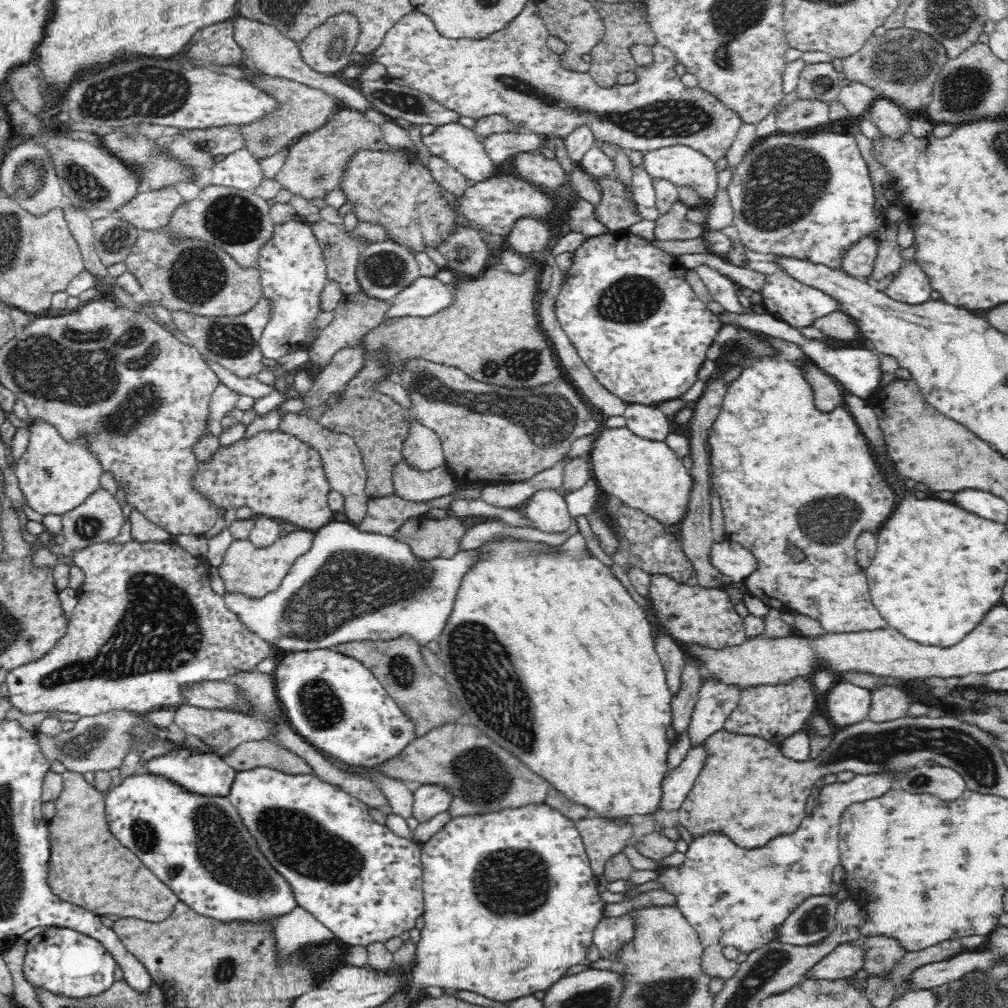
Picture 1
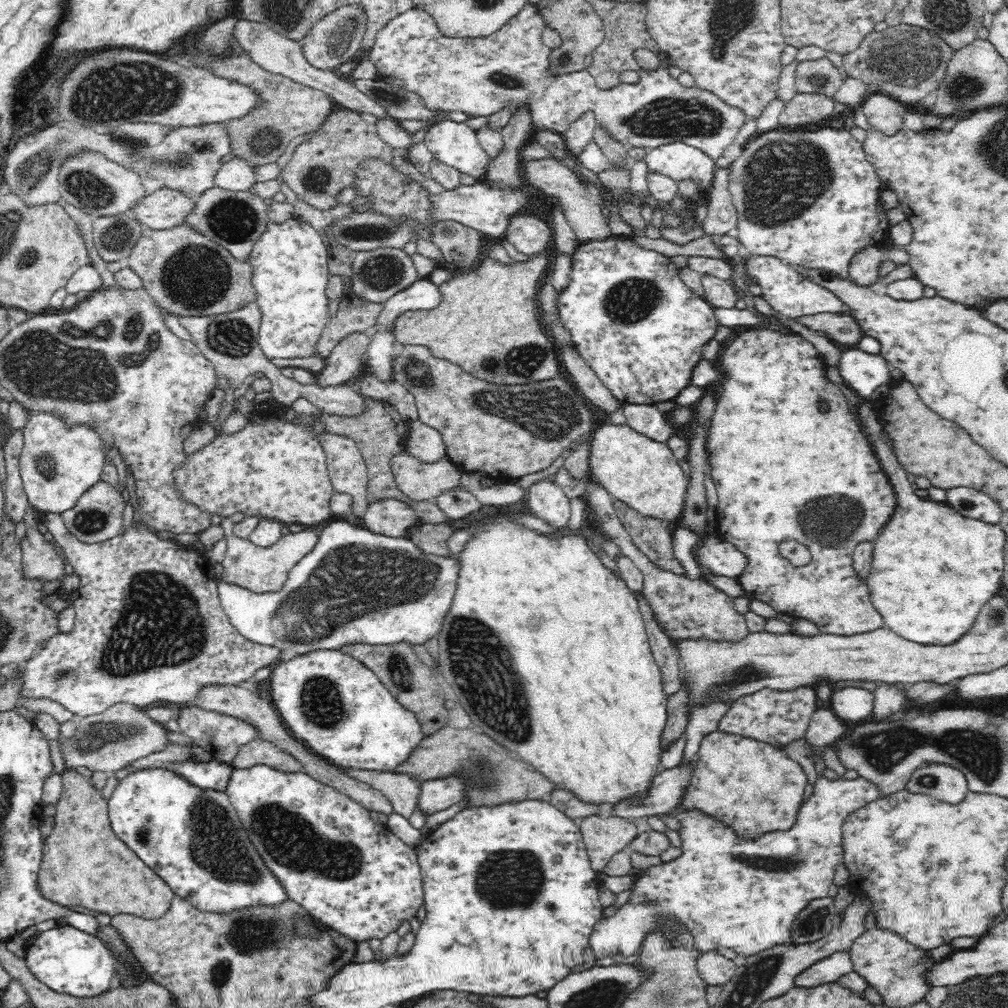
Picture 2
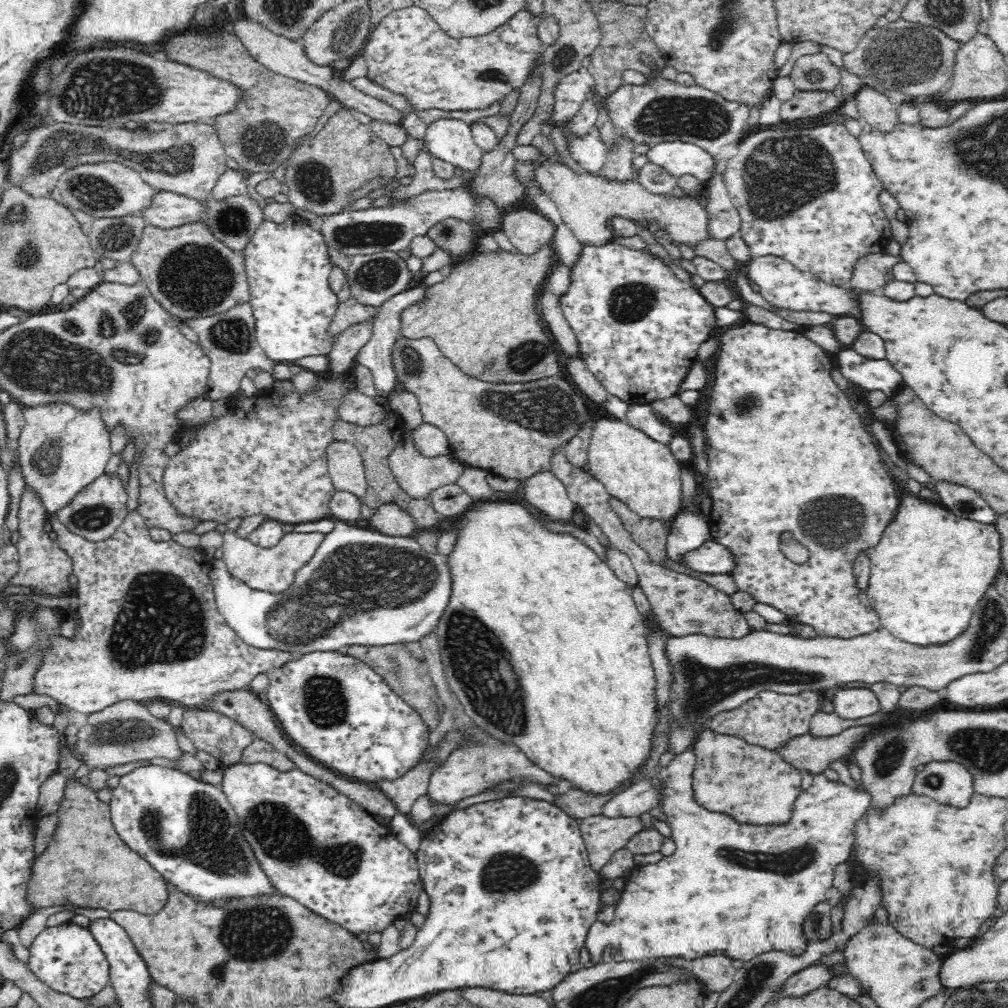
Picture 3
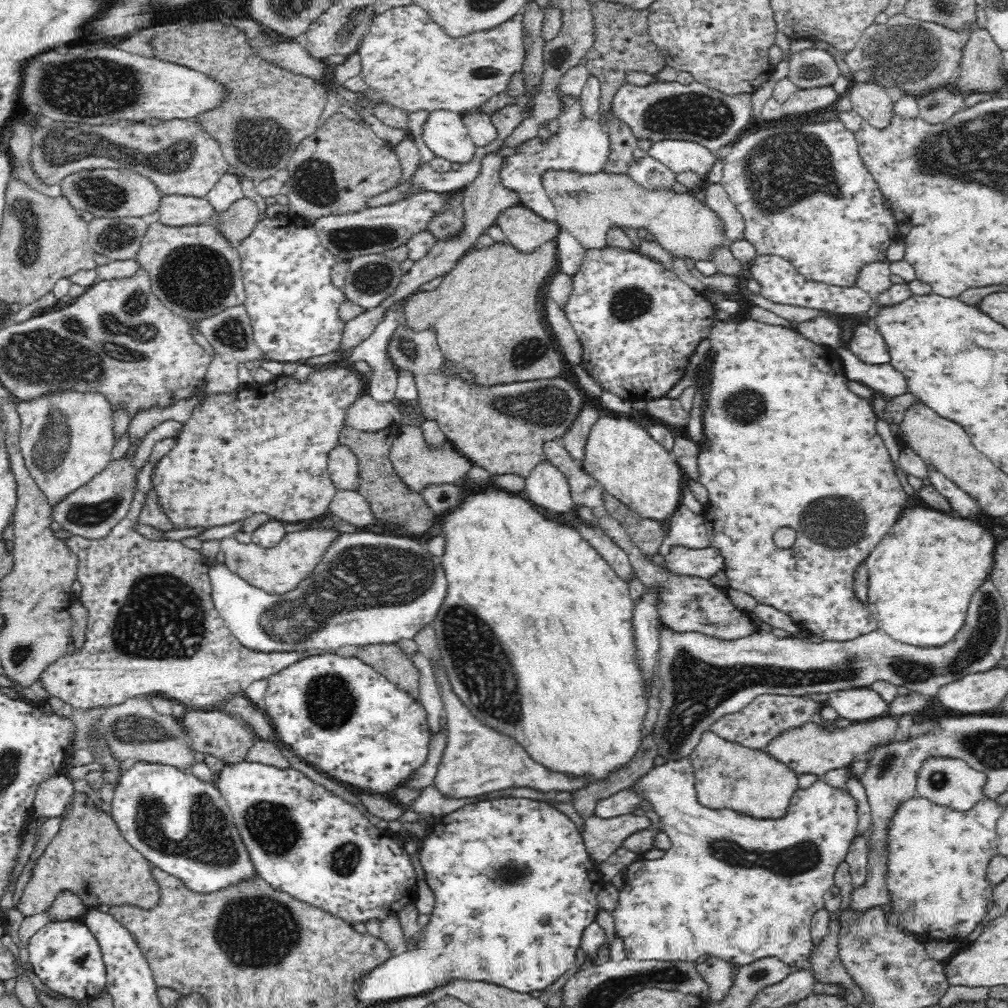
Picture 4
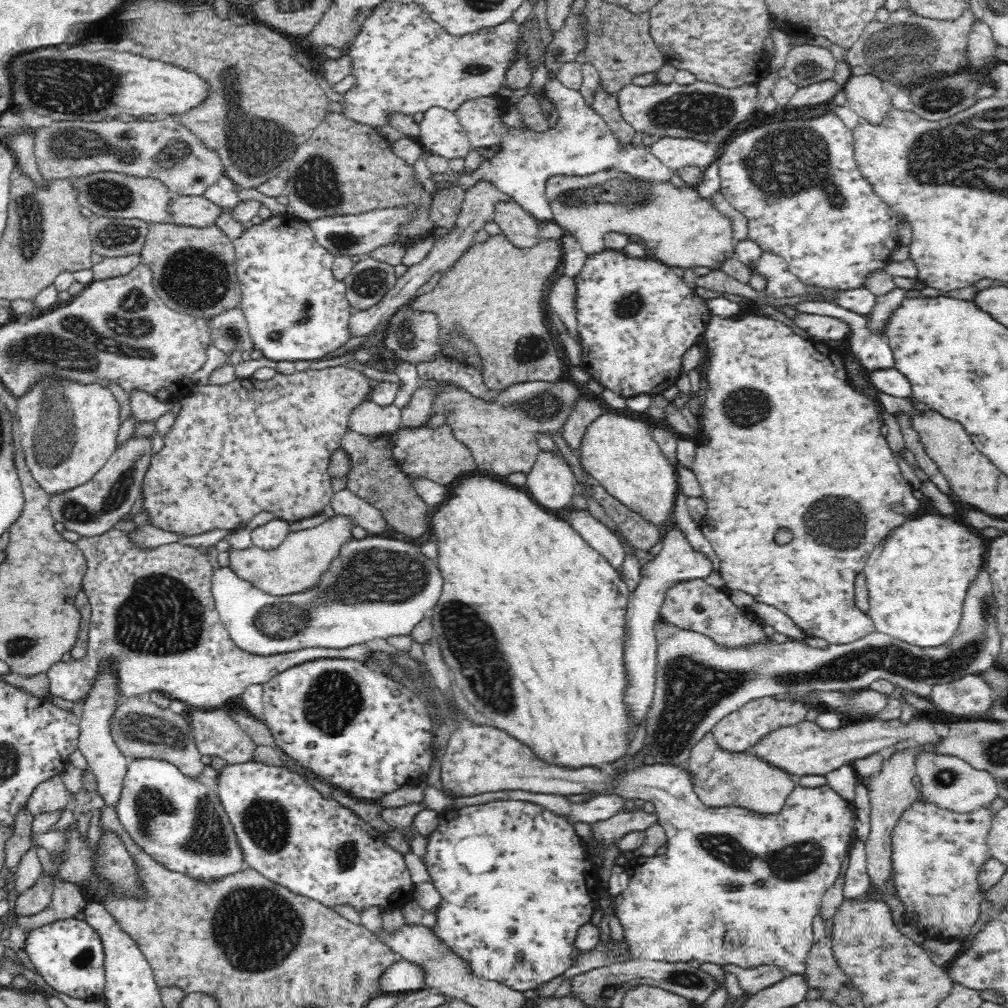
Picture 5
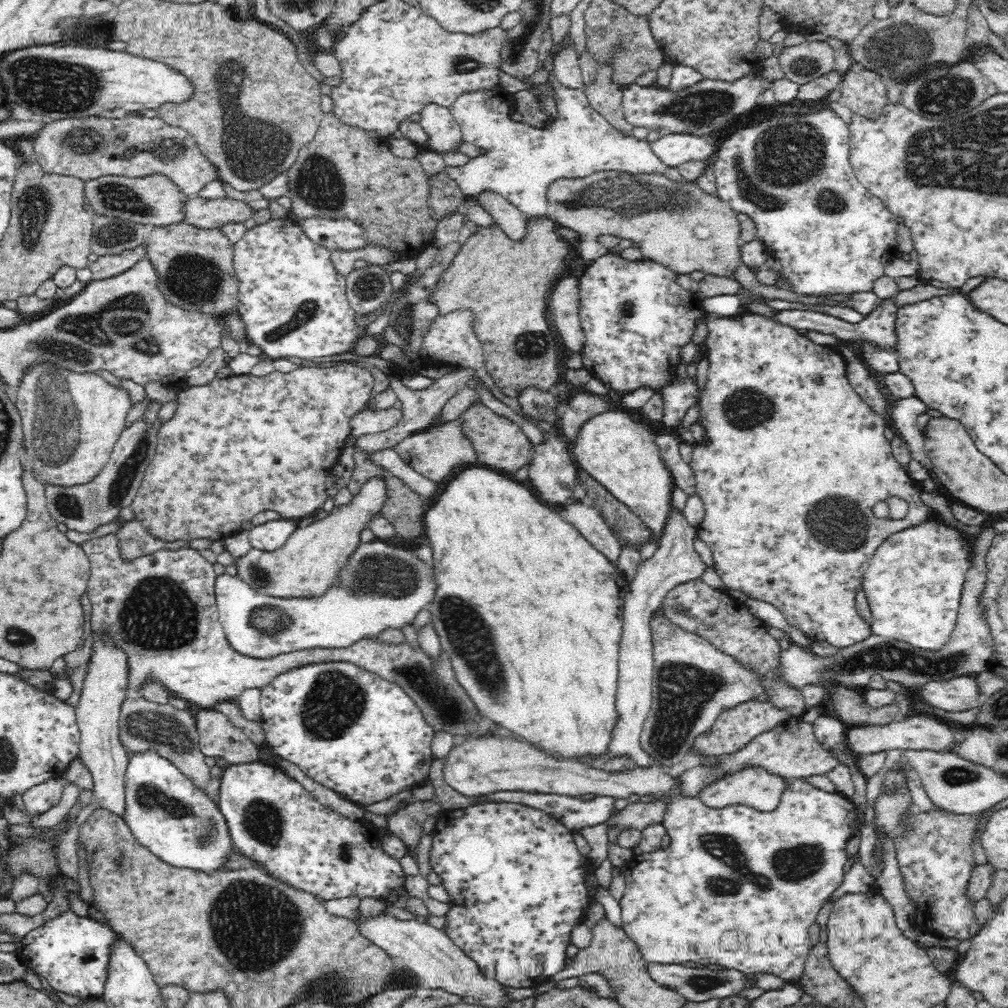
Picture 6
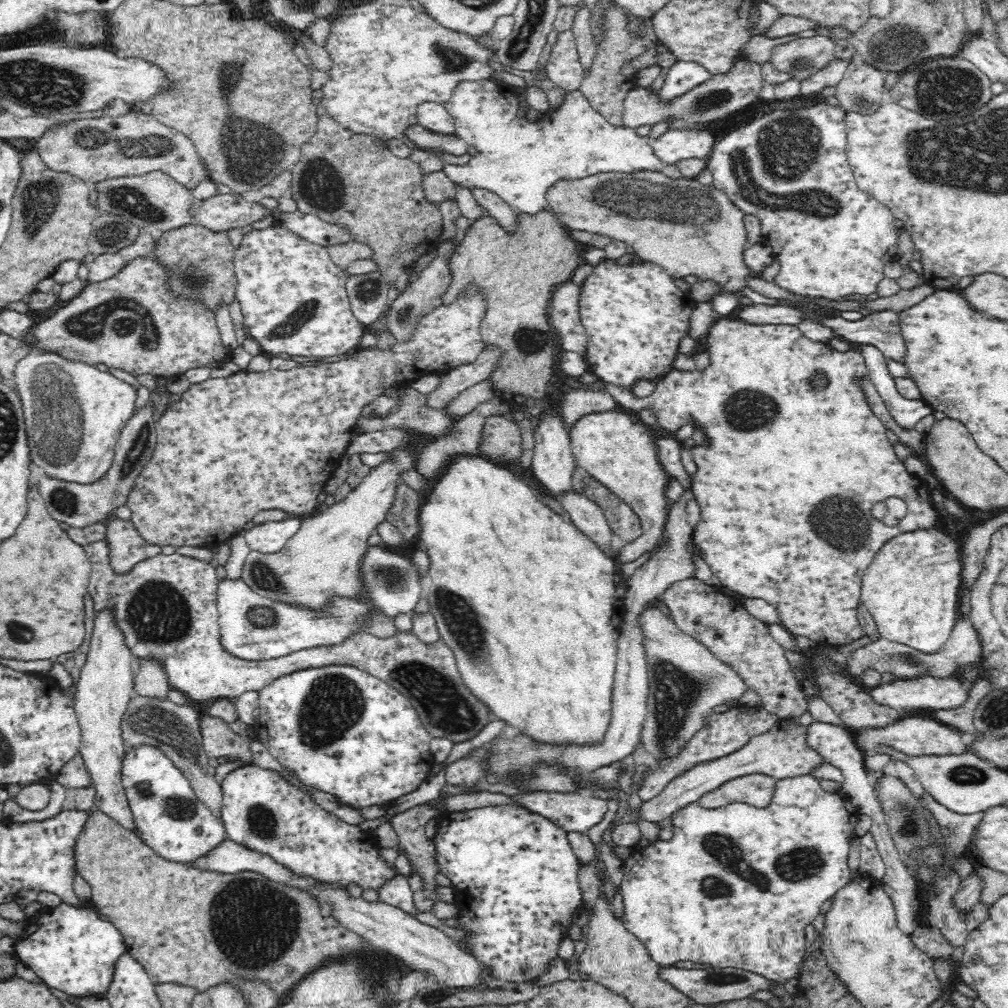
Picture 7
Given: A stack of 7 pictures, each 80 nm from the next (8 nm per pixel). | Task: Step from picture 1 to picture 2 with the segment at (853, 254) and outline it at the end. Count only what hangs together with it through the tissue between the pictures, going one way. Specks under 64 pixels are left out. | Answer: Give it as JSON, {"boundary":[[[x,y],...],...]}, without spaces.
{"boundary":[[[870,246],[867,250],[854,256],[850,268],[848,268],[849,279],[858,286],[870,286],[874,284],[878,276],[879,267],[884,260],[896,265],[906,264],[908,258],[900,246],[893,249],[876,249]]]}

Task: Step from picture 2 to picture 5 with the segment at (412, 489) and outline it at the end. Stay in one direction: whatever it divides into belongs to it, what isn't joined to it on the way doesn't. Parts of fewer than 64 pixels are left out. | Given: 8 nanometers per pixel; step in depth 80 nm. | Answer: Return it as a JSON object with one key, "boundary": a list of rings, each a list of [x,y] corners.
{"boundary":[[[452,425],[438,428],[406,428],[397,430],[390,440],[391,452],[400,462],[401,471],[428,478],[438,484],[448,485],[459,474],[476,470],[477,466],[470,450],[454,436]]]}

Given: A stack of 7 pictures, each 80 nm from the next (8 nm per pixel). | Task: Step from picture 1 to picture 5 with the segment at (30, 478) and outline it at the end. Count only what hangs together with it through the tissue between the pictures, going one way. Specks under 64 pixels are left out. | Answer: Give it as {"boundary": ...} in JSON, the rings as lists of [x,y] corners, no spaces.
{"boundary":[[[42,374],[40,378],[35,378],[35,383],[28,387],[26,394],[17,397],[17,408],[15,408],[17,420],[20,424],[20,430],[22,430],[21,444],[24,448],[24,459],[25,463],[29,466],[32,476],[48,494],[57,493],[58,491],[65,491],[74,488],[75,486],[80,486],[85,482],[88,482],[109,460],[111,454],[116,448],[116,438],[118,438],[118,430],[120,430],[120,412],[122,412],[122,404],[116,400],[116,396],[110,392],[108,388],[108,382],[103,380],[103,378],[90,379],[89,381],[82,382],[82,379],[74,379],[68,377],[59,377],[58,374]]]}

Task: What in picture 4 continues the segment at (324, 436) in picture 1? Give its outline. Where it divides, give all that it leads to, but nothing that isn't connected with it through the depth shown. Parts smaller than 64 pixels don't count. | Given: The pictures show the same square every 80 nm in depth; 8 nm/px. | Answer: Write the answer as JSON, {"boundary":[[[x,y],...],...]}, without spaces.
{"boundary":[[[338,445],[330,451],[328,472],[337,490],[357,490],[357,458],[347,446]]]}

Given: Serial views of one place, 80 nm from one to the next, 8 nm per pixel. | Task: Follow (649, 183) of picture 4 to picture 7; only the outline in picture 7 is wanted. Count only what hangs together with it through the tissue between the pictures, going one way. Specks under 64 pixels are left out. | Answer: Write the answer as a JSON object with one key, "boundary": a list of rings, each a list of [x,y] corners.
{"boundary":[[[494,78],[460,79],[442,105],[454,120],[455,134],[462,138],[469,148],[478,150],[476,160],[488,158],[500,162],[500,164],[467,163],[463,167],[444,165],[444,174],[447,174],[452,182],[469,190],[474,186],[490,190],[518,212],[536,214],[548,208],[546,198],[548,190],[550,186],[562,180],[577,180],[604,173],[661,171],[666,166],[665,162],[655,156],[650,144],[652,138],[649,135],[638,135],[635,129],[609,124],[578,90],[568,91],[566,102],[562,106],[543,114],[536,122],[528,118],[518,118],[520,99],[518,99],[517,87],[497,82]]]}

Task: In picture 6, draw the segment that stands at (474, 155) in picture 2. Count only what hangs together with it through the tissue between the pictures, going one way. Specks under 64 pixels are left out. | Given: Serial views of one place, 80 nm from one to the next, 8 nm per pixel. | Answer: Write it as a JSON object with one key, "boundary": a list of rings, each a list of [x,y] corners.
{"boundary":[[[428,103],[418,114],[418,123],[430,136],[428,144],[436,153],[456,152],[456,144],[462,142],[460,126],[455,122],[449,107]]]}

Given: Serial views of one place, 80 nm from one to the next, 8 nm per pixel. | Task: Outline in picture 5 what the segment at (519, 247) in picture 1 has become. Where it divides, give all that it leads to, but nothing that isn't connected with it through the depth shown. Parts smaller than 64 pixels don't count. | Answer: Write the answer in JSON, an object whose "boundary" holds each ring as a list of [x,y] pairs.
{"boundary":[[[502,199],[494,203],[493,219],[507,236],[507,241],[517,247],[534,246],[542,238],[562,240],[569,234],[553,220],[539,221],[530,216],[511,199]]]}

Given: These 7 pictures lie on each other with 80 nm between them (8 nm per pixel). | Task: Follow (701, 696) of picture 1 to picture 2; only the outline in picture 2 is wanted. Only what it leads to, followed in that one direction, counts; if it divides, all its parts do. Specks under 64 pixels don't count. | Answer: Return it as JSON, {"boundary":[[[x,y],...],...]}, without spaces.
{"boundary":[[[714,702],[708,706],[696,706],[692,717],[688,720],[687,728],[684,732],[686,746],[684,746],[684,756],[677,766],[688,766],[697,761],[697,752],[702,738],[710,732],[716,731],[716,726],[720,717],[726,709],[732,708],[734,702]]]}

